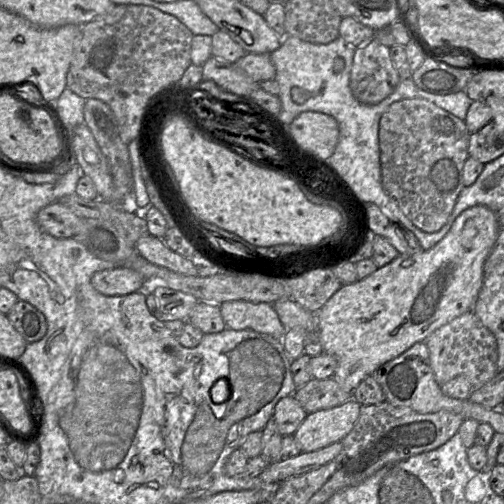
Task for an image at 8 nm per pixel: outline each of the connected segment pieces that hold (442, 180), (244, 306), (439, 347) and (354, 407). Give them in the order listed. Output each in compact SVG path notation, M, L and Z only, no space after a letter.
M422 98L395 101L382 114L378 131L382 187L420 230L427 233L439 231L452 213L464 188L463 167L469 157L469 137L463 120Z
M227 301L219 306L226 328L232 330L249 329L275 338L283 338L287 331L275 312L273 304Z
M473 312L454 318L436 329L423 342L428 347L434 377L440 386L462 375L469 380L473 389L480 388L498 373L496 338Z
M354 399L324 410L307 414L293 434L302 453L312 452L340 442L353 428L361 404Z

